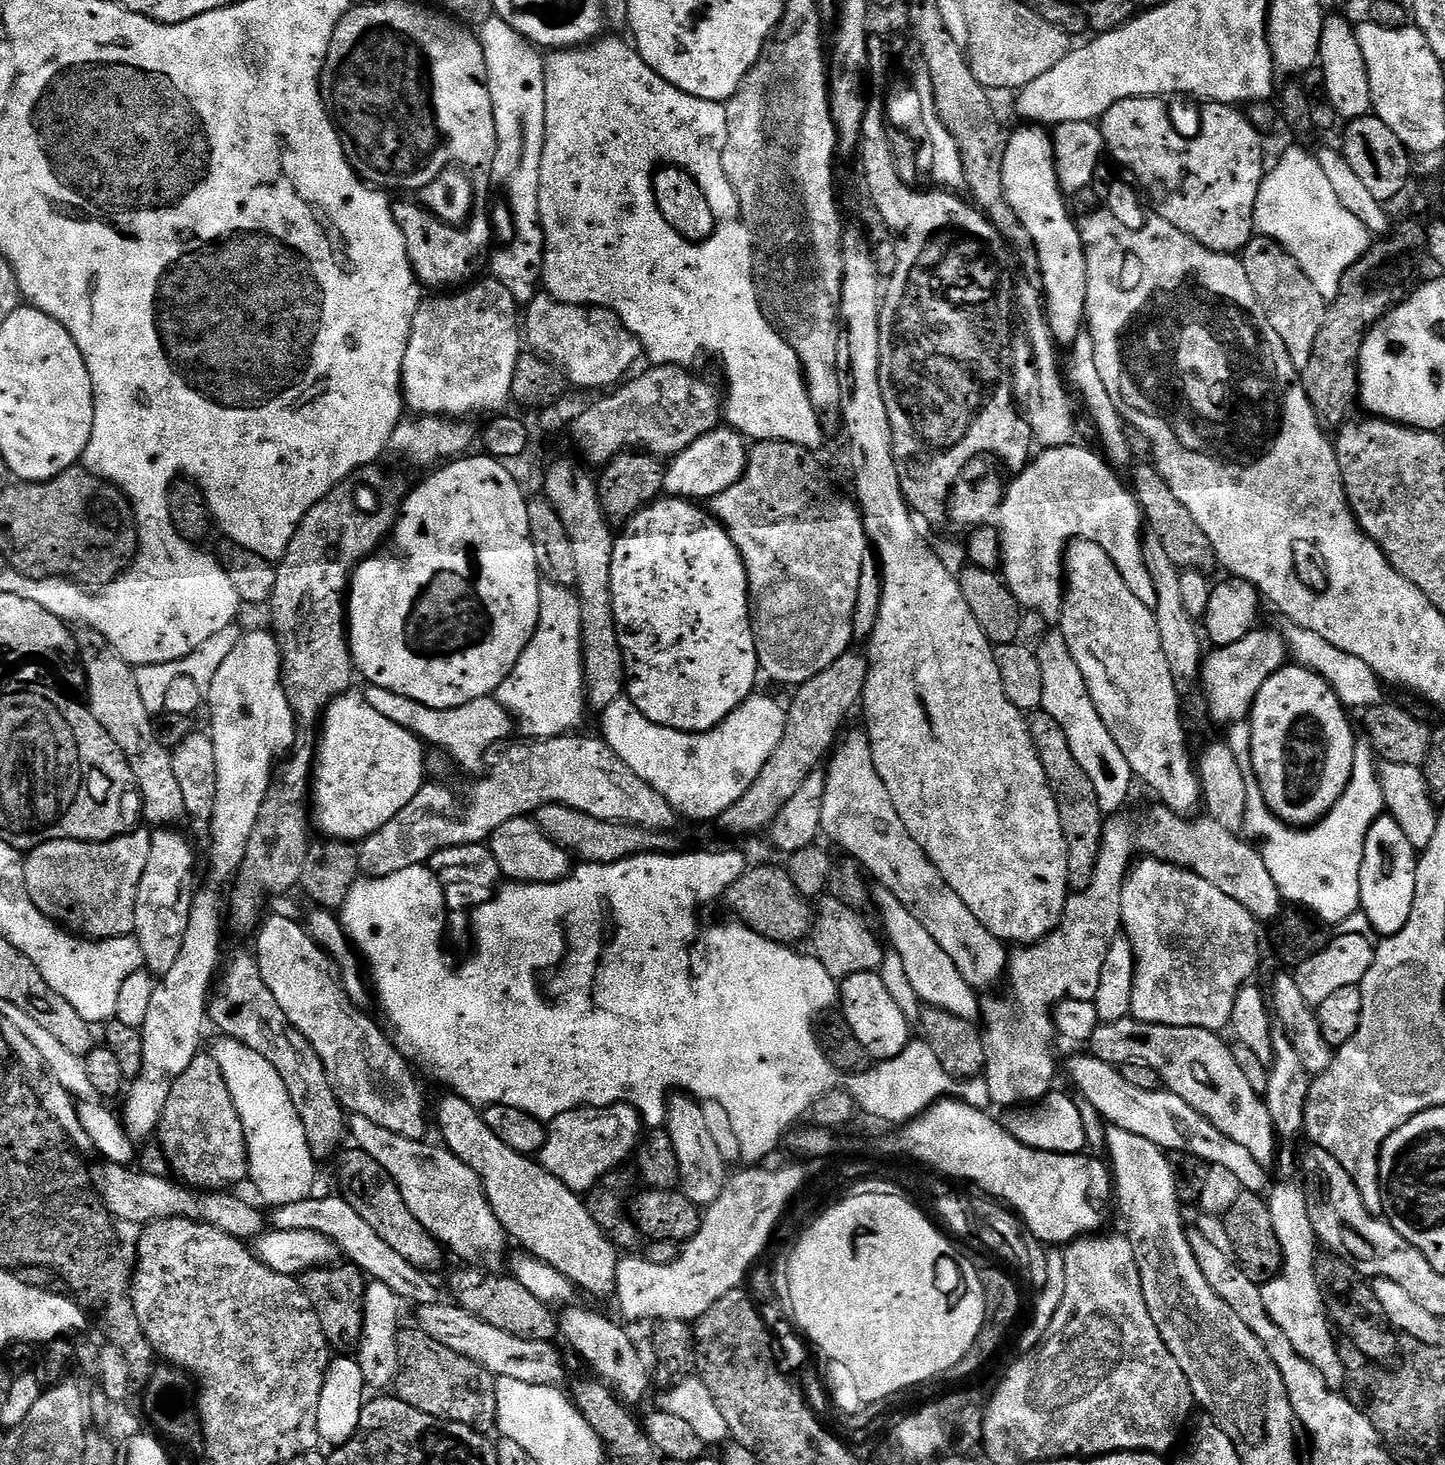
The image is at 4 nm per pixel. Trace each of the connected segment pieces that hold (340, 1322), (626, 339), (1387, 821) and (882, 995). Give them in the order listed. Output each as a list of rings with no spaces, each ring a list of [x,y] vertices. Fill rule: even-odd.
[[[340,1262],[335,1266],[314,1268],[304,1273],[302,1283],[306,1298],[310,1298],[310,1302],[316,1306],[316,1313],[329,1345],[340,1354],[348,1354],[359,1349],[364,1329],[364,1290],[366,1287],[364,1273],[351,1262]]]
[[[537,294],[537,296],[534,297],[529,304],[526,305],[525,312],[528,313],[523,313],[522,316],[522,336],[526,341],[527,347],[529,344],[529,346],[532,347],[529,349],[531,349],[535,355],[540,356],[543,360],[552,361],[556,367],[560,368],[564,372],[564,375],[568,377],[569,385],[576,387],[577,384],[577,386],[580,388],[604,388],[600,390],[611,389],[613,386],[619,385],[621,381],[623,381],[625,377],[627,377],[629,373],[633,371],[631,368],[635,366],[636,359],[638,359],[639,356],[642,356],[642,349],[640,347],[640,343],[636,340],[636,336],[634,334],[630,334],[630,330],[626,330],[626,326],[623,324],[623,322],[621,322],[619,318],[617,318],[617,316],[615,316],[615,314],[609,310],[609,308],[593,308],[591,306],[567,304],[566,302],[556,301],[555,298],[550,295]]]
[[[1387,814],[1378,817],[1370,826],[1364,843],[1360,867],[1360,911],[1370,920],[1380,938],[1398,934],[1410,922],[1410,909],[1414,907],[1416,889],[1416,848],[1402,834],[1402,826]]]
[[[879,971],[863,972],[846,978],[839,985],[838,1000],[844,1009],[842,1015],[844,1021],[850,1026],[854,1038],[866,1046],[866,1050],[872,1055],[873,1061],[883,1062],[900,1056],[908,1048],[914,1033],[910,1029],[910,1021],[902,1009],[894,1002],[894,998],[886,990],[882,983]]]

